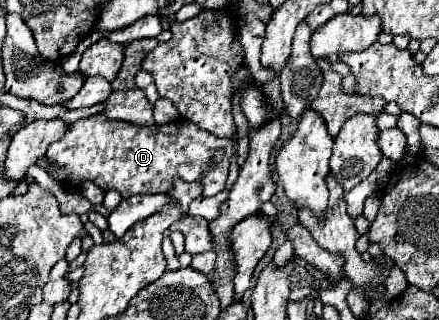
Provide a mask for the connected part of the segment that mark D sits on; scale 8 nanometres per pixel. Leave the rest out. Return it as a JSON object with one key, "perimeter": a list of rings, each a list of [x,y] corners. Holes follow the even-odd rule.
{"perimeter":[[[94,114],[94,116],[80,118],[80,120],[76,120],[74,124],[70,124],[68,130],[66,130],[66,134],[64,134],[58,142],[54,142],[54,144],[48,146],[46,156],[48,156],[48,158],[52,160],[52,164],[58,168],[58,176],[52,174],[54,180],[60,180],[60,182],[62,182],[66,176],[68,176],[70,180],[90,180],[90,182],[94,182],[96,186],[100,186],[102,190],[116,190],[116,192],[120,192],[122,198],[128,198],[128,196],[134,196],[134,194],[158,194],[158,192],[170,192],[170,190],[174,188],[174,178],[180,178],[180,180],[184,180],[184,182],[200,182],[200,184],[202,184],[202,192],[204,192],[204,196],[216,196],[220,190],[224,190],[224,182],[226,182],[226,178],[228,178],[228,166],[230,166],[232,156],[234,156],[234,142],[232,142],[232,140],[214,138],[214,136],[206,134],[206,130],[200,130],[198,126],[194,126],[192,122],[180,122],[180,120],[178,120],[178,122],[170,122],[170,124],[164,124],[164,126],[156,126],[156,124],[152,124],[152,126],[138,126],[138,124],[132,124],[132,122],[106,120],[106,116],[102,116],[102,114]],[[220,150],[224,152],[224,156],[222,156],[220,162],[214,162],[214,156],[216,156]]]}

